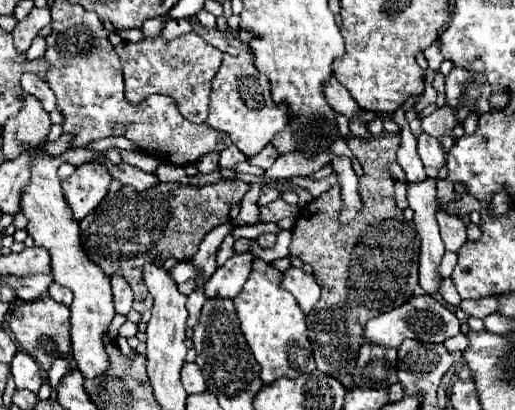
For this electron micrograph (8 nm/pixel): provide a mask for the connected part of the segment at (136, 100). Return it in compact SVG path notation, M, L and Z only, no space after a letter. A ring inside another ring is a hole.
M188 32L174 40L152 36L136 44L122 42L114 50L120 56L124 68L124 82L126 82L124 96L130 104L140 104L150 94L164 94L178 104L178 110L186 120L194 124L206 122L212 78L216 76L220 62L224 58L224 54L218 48L208 44L196 32Z

